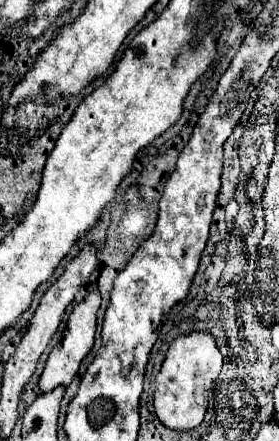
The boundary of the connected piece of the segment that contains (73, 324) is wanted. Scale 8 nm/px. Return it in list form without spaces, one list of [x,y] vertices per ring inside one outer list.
[[[92,289],[70,313],[70,319],[68,319],[68,329],[64,331],[64,337],[62,341],[52,349],[48,361],[46,361],[46,367],[44,367],[44,373],[40,377],[40,391],[52,391],[54,387],[58,385],[68,385],[72,381],[72,377],[78,373],[78,367],[82,363],[82,359],[90,353],[92,345],[94,345],[94,333],[96,333],[96,315],[98,315],[98,309],[100,309],[100,291],[98,289]]]

